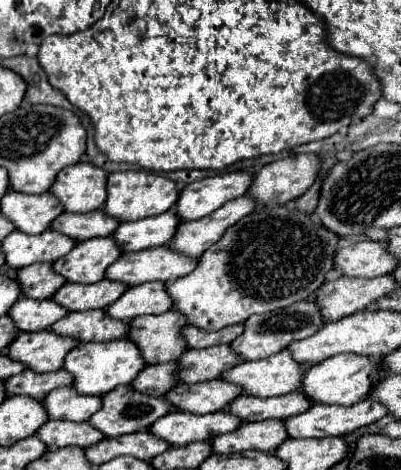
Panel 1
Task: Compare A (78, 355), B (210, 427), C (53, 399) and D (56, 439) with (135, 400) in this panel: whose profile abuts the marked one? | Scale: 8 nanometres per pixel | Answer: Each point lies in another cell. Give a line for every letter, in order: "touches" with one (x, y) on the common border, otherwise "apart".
A: touches (116, 387)
B: touches (160, 417)
C: touches (100, 408)
D: touches (96, 429)

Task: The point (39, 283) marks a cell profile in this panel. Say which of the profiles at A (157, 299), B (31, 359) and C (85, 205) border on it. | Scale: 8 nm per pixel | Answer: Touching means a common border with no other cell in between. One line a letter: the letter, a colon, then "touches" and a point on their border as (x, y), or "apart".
A: apart
B: apart
C: apart

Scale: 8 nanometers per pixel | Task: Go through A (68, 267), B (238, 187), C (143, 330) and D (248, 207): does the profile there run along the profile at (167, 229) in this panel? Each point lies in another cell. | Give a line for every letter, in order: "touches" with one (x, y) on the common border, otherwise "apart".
A: touches (116, 243)
B: touches (177, 216)
C: apart
D: touches (174, 235)

